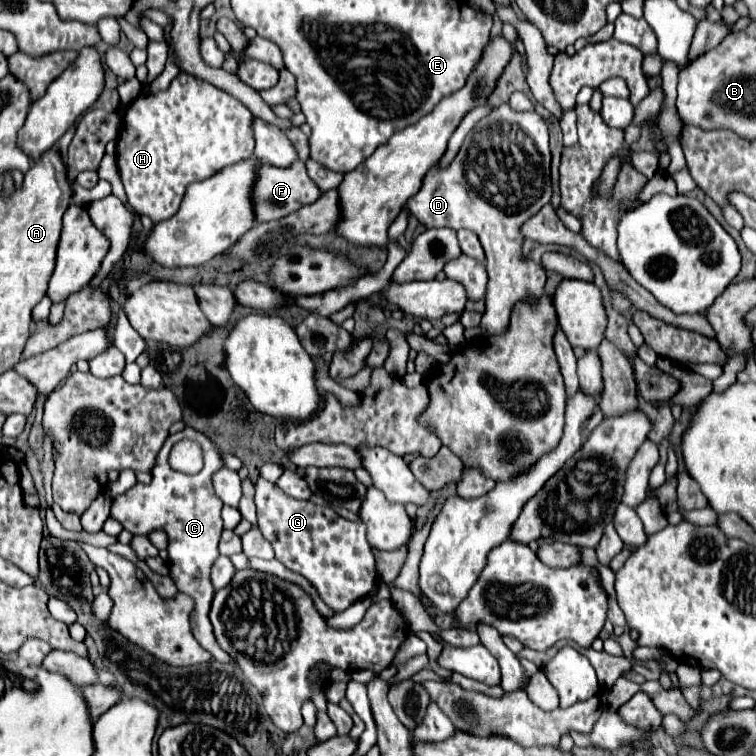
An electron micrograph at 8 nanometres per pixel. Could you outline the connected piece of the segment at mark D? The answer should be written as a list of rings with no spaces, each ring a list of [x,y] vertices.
[[[501,106],[499,110],[503,110],[499,112],[499,120],[507,120],[521,126],[521,130],[535,142],[537,146],[535,160],[527,158],[523,164],[515,164],[513,168],[507,168],[505,164],[507,154],[503,154],[499,148],[493,148],[493,146],[487,146],[487,148],[479,146],[481,130],[489,126],[489,124],[479,124],[467,136],[461,152],[455,156],[449,168],[439,170],[439,164],[433,166],[431,172],[425,176],[421,190],[407,202],[411,214],[419,222],[423,222],[427,228],[447,226],[457,230],[459,226],[459,228],[473,230],[479,236],[487,256],[487,274],[489,274],[487,296],[485,296],[487,310],[481,318],[481,328],[485,330],[487,336],[499,336],[505,332],[515,304],[537,302],[543,296],[545,270],[543,266],[523,256],[521,252],[523,238],[519,228],[521,228],[521,222],[537,214],[541,206],[547,204],[551,198],[551,178],[549,178],[551,154],[549,154],[549,132],[547,132],[545,120],[535,110],[513,112],[507,106]]]

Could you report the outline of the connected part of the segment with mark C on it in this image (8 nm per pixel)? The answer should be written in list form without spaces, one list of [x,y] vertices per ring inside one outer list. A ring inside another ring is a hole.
[[[187,426],[185,430],[169,436],[163,444],[163,448],[157,454],[155,466],[153,466],[153,480],[149,484],[137,484],[129,488],[125,494],[117,496],[111,504],[111,518],[121,522],[125,530],[129,530],[133,536],[135,534],[149,534],[151,530],[163,530],[169,536],[169,576],[175,582],[177,590],[191,596],[195,602],[195,608],[191,612],[191,632],[195,640],[217,660],[217,662],[233,662],[219,646],[213,636],[213,628],[209,622],[209,608],[213,600],[213,584],[211,584],[211,566],[215,564],[219,556],[219,536],[223,532],[223,522],[221,522],[221,508],[223,502],[213,490],[213,480],[211,476],[223,468],[223,458],[221,450],[217,444],[207,438],[203,432],[193,430]],[[191,438],[201,444],[203,456],[205,456],[205,466],[199,474],[183,474],[171,470],[167,456],[169,450],[175,442]]]

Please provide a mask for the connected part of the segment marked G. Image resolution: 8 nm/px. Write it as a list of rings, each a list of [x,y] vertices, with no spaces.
[[[261,476],[255,482],[255,506],[257,526],[273,544],[275,558],[289,570],[303,574],[317,588],[325,604],[335,612],[343,612],[379,584],[373,548],[365,538],[363,522],[349,522],[329,506],[293,500]]]

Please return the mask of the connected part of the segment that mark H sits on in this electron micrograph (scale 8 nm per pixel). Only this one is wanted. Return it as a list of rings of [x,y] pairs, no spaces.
[[[179,74],[177,78],[173,78],[167,90],[155,94],[153,92],[139,94],[127,106],[117,136],[117,168],[129,204],[139,214],[149,216],[155,222],[163,222],[171,218],[179,210],[185,190],[191,182],[205,180],[217,174],[221,168],[253,156],[253,148],[255,148],[253,118],[255,116],[241,102],[223,94],[209,82],[201,82],[199,78],[189,78],[189,74]]]

